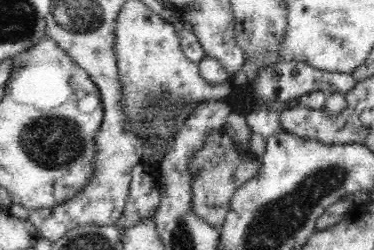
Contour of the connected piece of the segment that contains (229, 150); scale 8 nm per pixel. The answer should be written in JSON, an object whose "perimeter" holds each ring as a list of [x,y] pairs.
{"perimeter":[[[223,129],[212,131],[206,137],[206,143],[202,145],[202,149],[194,153],[188,165],[190,179],[192,179],[190,203],[196,215],[212,227],[220,228],[226,221],[232,196],[245,181],[252,179],[260,171],[262,164],[259,157],[241,157],[241,153],[238,153],[235,148],[234,141]]]}

